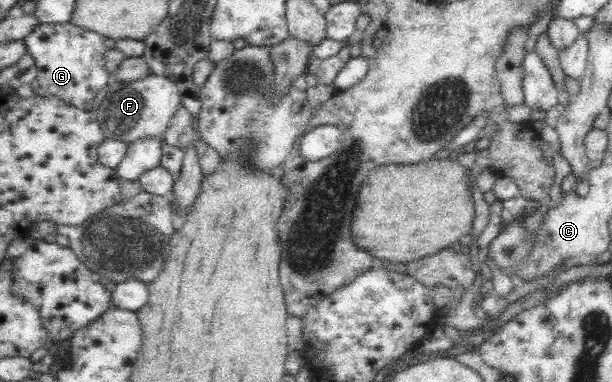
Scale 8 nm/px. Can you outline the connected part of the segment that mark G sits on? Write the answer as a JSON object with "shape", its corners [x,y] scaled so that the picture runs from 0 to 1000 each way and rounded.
{"shape":[[[67,60],[56,65],[36,97],[36,110],[57,162],[59,199],[51,212],[60,254],[92,254],[134,288],[149,291],[158,238],[181,207],[170,173],[175,134],[172,99],[157,81],[106,60]]]}

